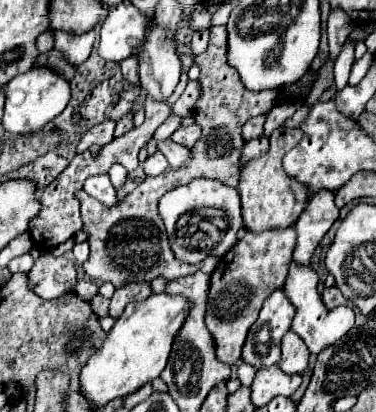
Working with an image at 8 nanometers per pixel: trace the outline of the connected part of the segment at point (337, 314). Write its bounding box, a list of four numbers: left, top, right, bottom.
[284,262,354,354]

